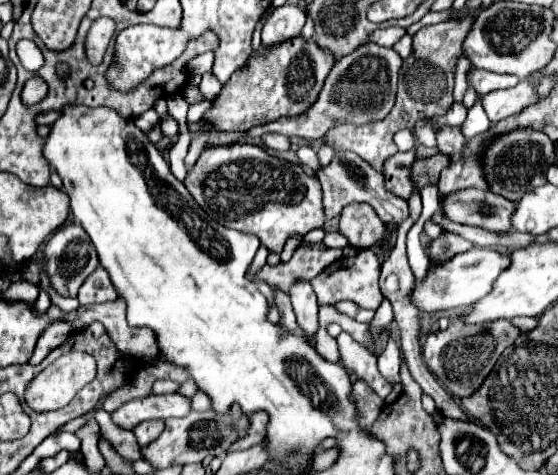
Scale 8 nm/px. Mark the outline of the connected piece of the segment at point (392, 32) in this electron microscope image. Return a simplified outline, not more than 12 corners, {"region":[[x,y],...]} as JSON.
{"region":[[403,27],[375,29],[371,43],[393,47],[405,35]]}

